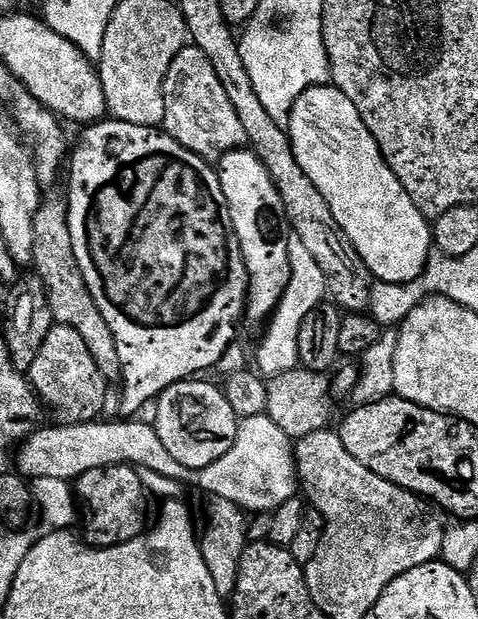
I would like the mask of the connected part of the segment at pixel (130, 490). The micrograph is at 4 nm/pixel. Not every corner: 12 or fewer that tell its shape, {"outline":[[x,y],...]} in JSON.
{"outline":[[120,463],[76,480],[83,539],[118,547],[145,534],[149,495]]}

